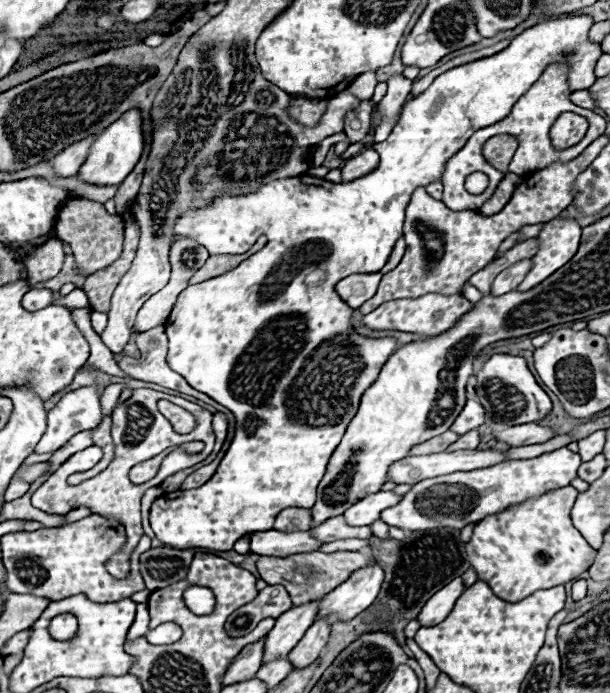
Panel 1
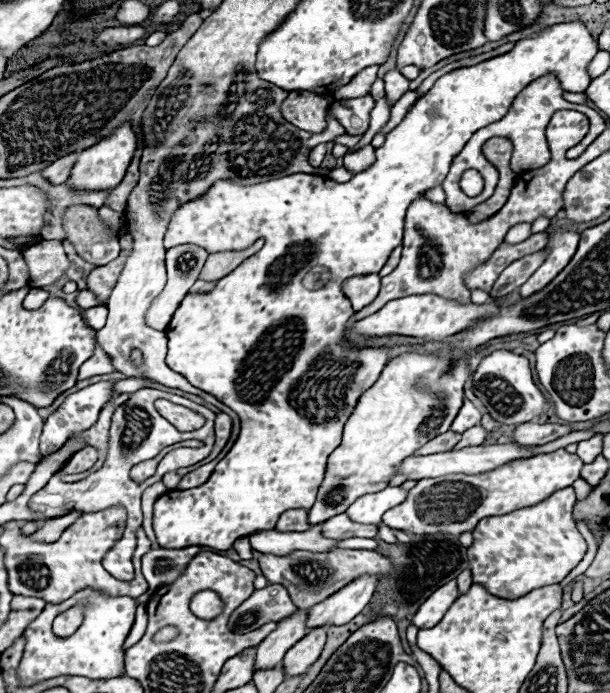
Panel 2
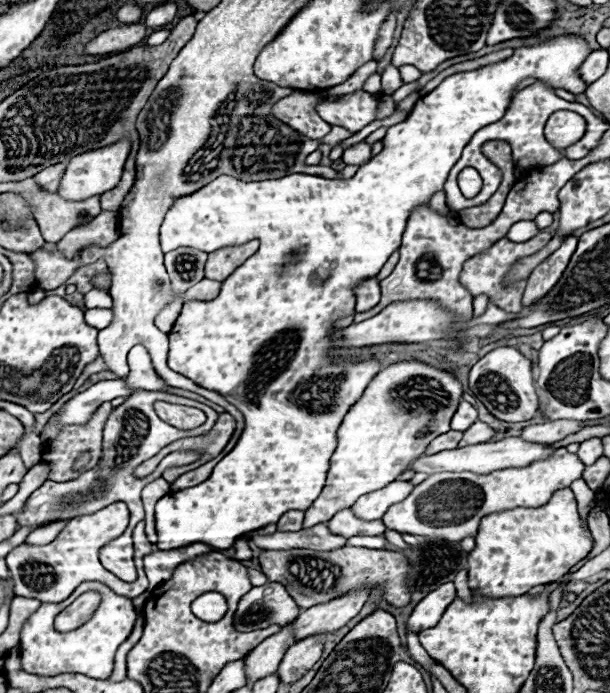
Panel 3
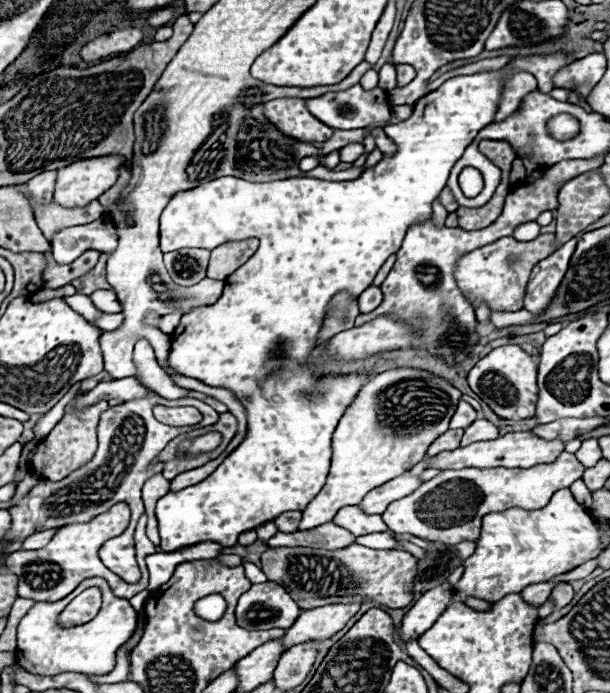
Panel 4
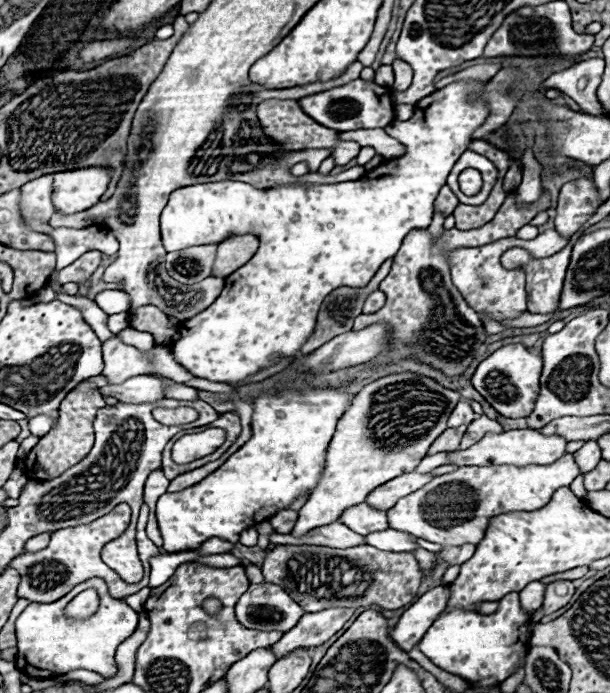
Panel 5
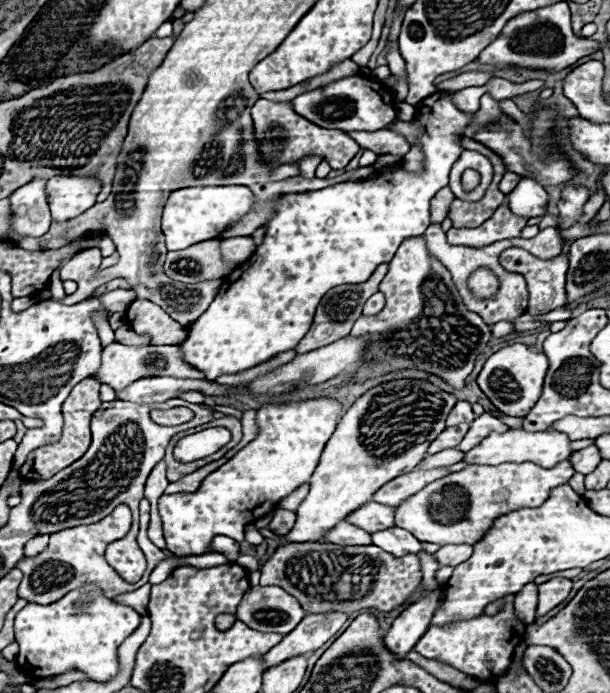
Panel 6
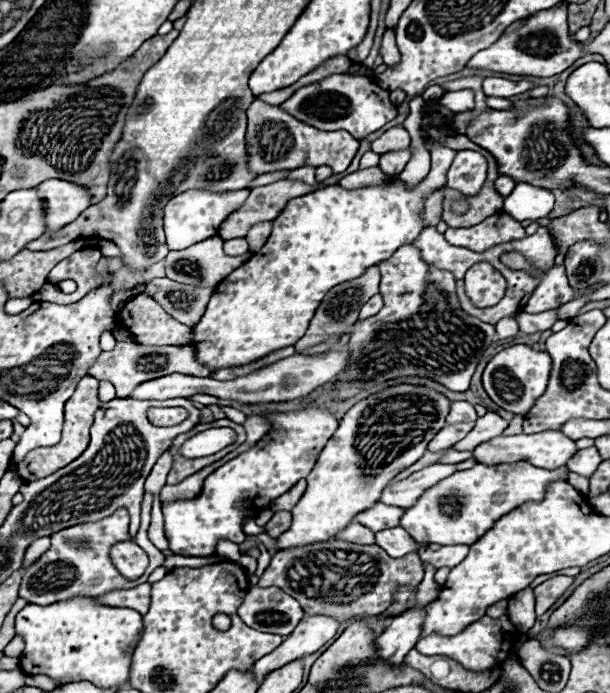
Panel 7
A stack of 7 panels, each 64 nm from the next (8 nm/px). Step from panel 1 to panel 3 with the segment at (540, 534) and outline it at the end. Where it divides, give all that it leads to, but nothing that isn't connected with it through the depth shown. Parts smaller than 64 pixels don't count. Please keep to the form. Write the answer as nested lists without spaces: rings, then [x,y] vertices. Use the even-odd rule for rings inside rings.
[[[570,488],[554,492],[540,508],[512,508],[484,516],[476,546],[468,554],[468,588],[480,596],[506,598],[526,594],[538,584],[548,584],[570,572],[592,550],[588,522],[580,518]]]

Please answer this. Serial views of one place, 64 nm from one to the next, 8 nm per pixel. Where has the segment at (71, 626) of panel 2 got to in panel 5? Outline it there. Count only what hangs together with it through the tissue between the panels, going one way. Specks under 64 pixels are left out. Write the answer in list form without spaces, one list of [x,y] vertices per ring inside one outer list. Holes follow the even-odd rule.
[[[84,590],[66,606],[66,616],[76,618],[76,620],[88,618],[88,616],[92,616],[96,612],[96,608],[98,608],[96,590]]]

